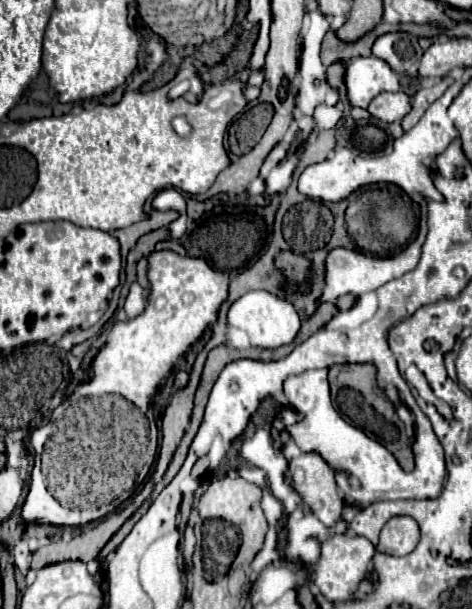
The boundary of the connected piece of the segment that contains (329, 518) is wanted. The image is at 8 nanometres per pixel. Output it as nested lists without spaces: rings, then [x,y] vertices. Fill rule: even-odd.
[[[317,452],[301,454],[289,462],[289,486],[327,528],[333,528],[339,522],[341,500],[335,496],[335,480],[325,478],[327,468],[331,466]]]

